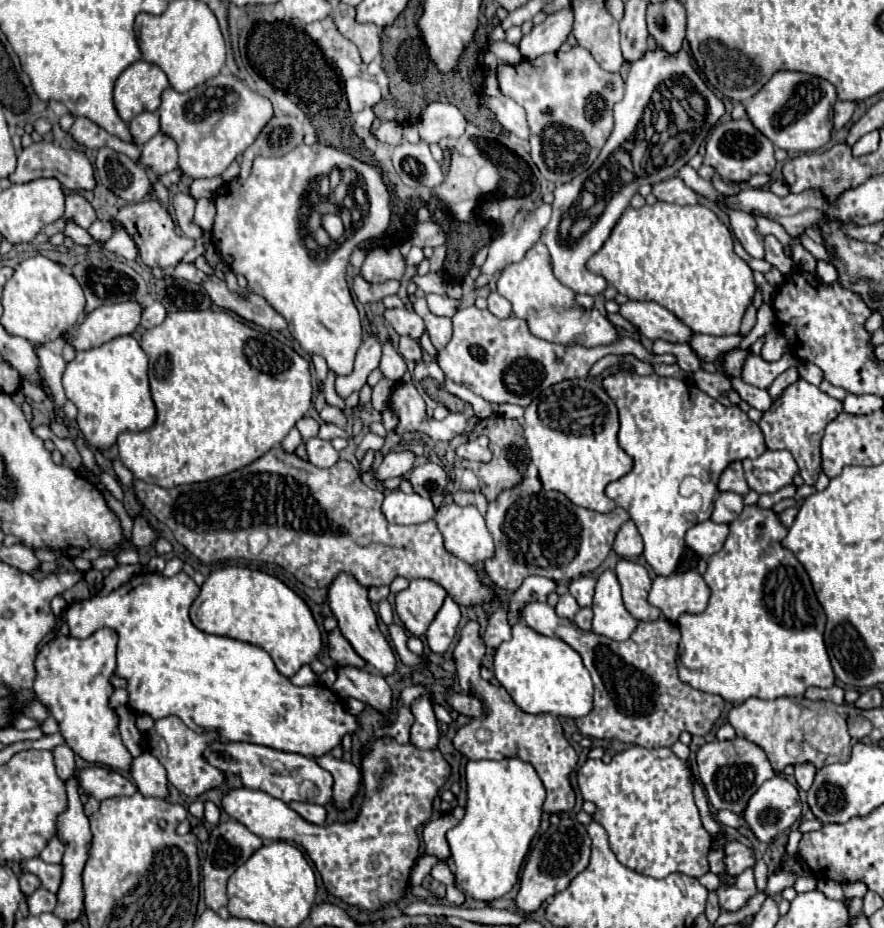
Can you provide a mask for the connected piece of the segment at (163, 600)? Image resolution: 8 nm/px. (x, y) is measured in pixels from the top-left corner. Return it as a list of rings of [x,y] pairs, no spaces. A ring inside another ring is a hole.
[[[140,573],[108,595],[94,595],[84,601],[74,601],[66,609],[66,621],[70,635],[76,639],[86,639],[102,627],[118,633],[114,675],[126,681],[128,707],[134,713],[146,713],[152,719],[180,715],[188,727],[196,727],[194,731],[218,731],[226,741],[256,743],[306,757],[330,753],[340,743],[344,733],[356,731],[358,719],[344,711],[338,695],[326,685],[296,687],[290,679],[276,671],[264,649],[196,629],[188,617],[188,607],[198,593],[200,587],[186,573],[178,573],[174,577],[164,577],[162,573]]]

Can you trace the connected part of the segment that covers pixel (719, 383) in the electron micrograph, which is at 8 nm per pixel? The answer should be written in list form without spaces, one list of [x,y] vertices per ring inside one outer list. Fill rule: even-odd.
[[[700,368],[693,374],[697,387],[709,395],[709,391],[722,387],[733,405],[738,406],[741,398],[731,387],[731,377],[724,373],[710,373]]]

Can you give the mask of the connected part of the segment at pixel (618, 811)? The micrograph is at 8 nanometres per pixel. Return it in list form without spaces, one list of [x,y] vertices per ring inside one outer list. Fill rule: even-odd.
[[[634,745],[622,753],[616,753],[608,765],[600,759],[586,761],[578,769],[576,779],[582,797],[596,805],[594,821],[606,829],[610,847],[622,865],[656,879],[662,879],[674,871],[686,873],[690,877],[702,877],[710,871],[708,851],[712,837],[702,827],[700,813],[694,803],[694,775],[688,761],[678,759],[672,749],[646,749]]]

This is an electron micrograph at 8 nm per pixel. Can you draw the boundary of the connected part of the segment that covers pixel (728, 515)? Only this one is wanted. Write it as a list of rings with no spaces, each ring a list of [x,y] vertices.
[[[726,491],[726,493],[720,493],[720,497],[714,501],[714,511],[710,519],[714,523],[730,523],[740,515],[742,509],[744,509],[742,497],[732,491]]]

